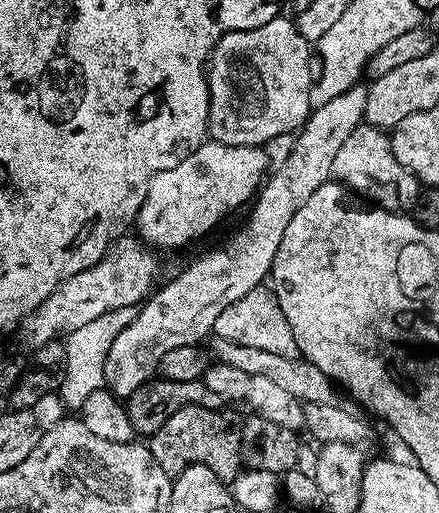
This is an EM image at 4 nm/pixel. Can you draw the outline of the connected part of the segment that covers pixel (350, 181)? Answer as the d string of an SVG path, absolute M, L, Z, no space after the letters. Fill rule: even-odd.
M362 122L341 145L337 158L333 161L332 176L345 187L350 187L357 195L387 211L407 213L414 208L419 199L421 184L419 178L397 157L391 148L391 136L382 127Z

